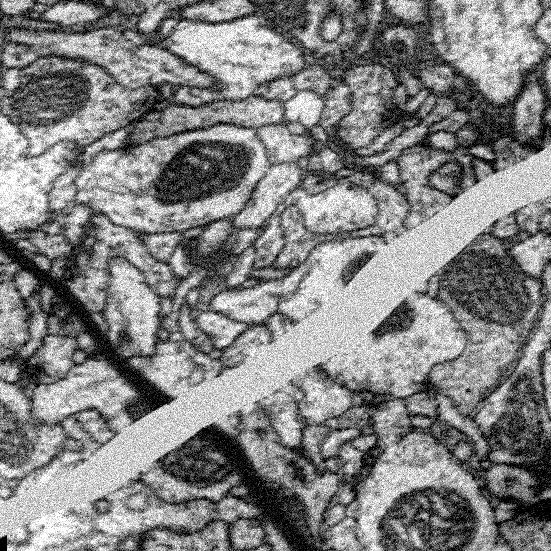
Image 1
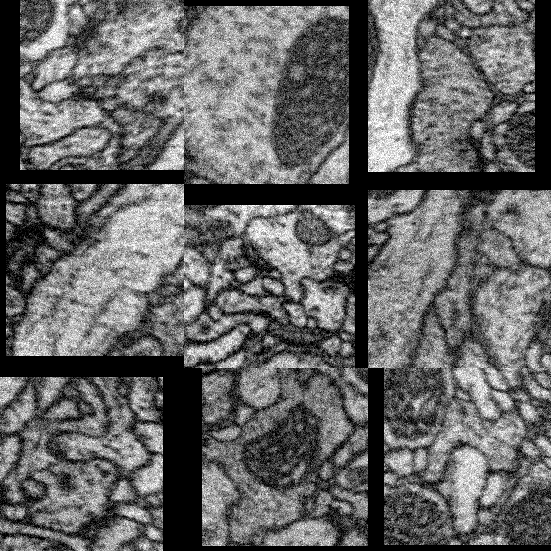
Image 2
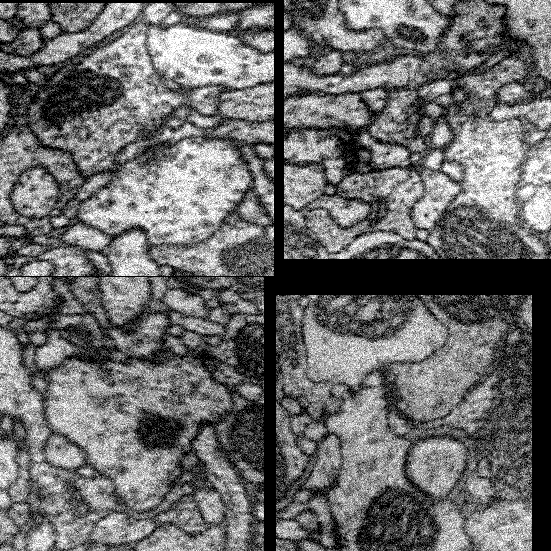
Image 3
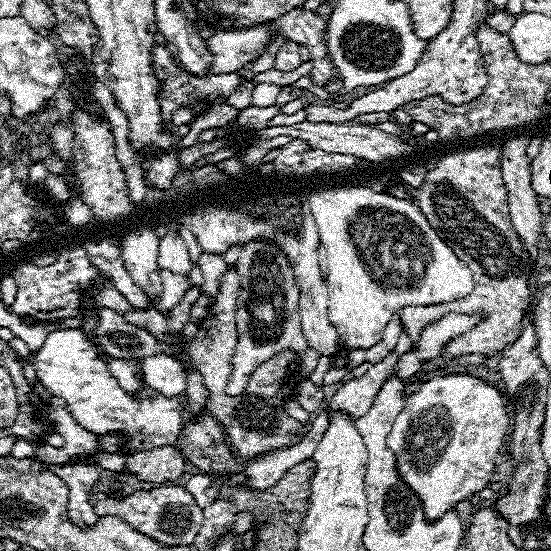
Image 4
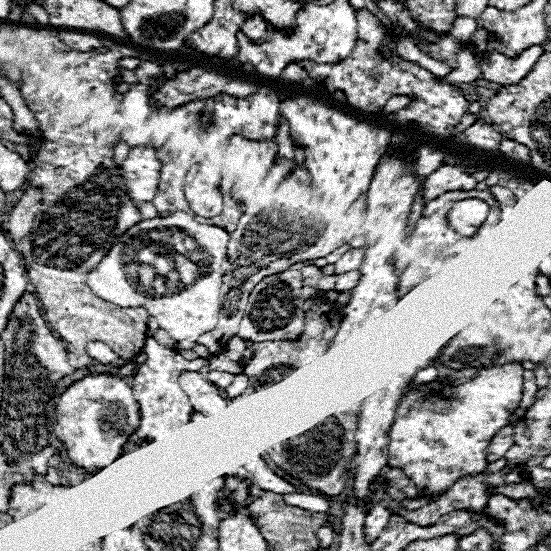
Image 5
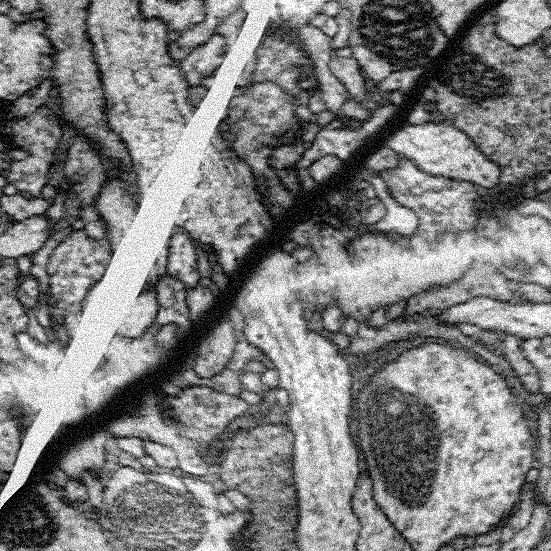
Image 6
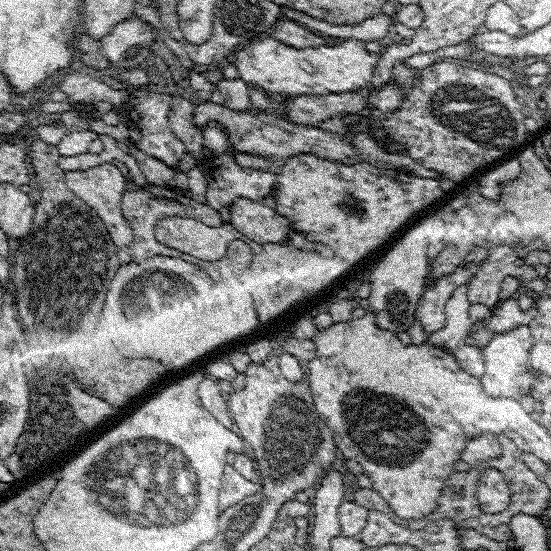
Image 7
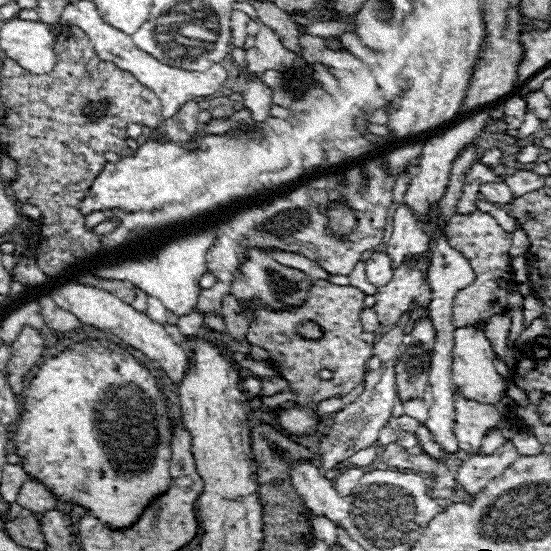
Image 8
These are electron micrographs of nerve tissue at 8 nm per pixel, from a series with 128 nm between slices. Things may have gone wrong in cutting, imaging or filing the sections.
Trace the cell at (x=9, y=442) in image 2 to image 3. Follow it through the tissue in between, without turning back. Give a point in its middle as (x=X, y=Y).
(x=176, y=300)

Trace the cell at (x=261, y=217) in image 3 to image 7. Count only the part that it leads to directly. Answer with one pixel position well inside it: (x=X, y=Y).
(x=298, y=240)

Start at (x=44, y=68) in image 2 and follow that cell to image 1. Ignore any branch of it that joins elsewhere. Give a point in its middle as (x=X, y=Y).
(x=228, y=8)

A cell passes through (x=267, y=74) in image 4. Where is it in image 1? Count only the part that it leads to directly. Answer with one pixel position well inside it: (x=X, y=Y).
(x=95, y=106)

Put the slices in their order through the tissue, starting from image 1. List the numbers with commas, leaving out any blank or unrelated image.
1, 7, 3, 5, 4, 8, 6, 2

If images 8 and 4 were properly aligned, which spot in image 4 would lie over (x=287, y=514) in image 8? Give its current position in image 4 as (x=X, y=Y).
(x=271, y=520)

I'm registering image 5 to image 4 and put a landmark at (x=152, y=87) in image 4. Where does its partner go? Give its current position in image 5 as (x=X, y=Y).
(x=365, y=61)

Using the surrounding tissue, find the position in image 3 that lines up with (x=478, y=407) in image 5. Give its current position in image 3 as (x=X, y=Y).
(x=82, y=396)

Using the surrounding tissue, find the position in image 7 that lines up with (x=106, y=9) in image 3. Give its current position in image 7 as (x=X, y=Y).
(x=430, y=18)

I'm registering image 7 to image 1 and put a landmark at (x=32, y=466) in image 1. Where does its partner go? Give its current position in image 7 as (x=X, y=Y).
(x=542, y=485)

